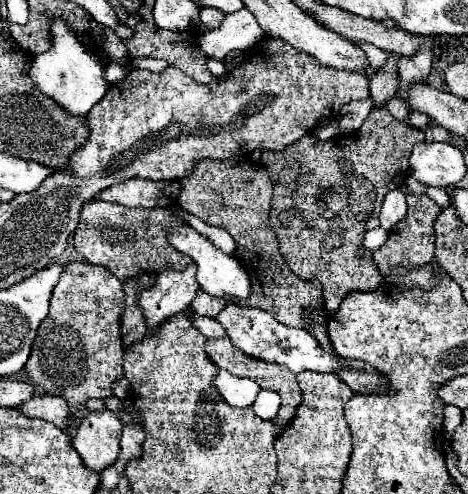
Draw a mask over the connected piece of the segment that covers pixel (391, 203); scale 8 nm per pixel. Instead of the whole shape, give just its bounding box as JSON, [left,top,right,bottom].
[380,188,406,230]

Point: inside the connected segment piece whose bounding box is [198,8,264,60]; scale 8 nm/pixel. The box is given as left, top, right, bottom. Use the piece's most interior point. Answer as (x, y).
(238, 31)

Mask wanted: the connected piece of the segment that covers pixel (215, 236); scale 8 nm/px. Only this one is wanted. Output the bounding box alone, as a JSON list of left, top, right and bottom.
[190,214,236,254]

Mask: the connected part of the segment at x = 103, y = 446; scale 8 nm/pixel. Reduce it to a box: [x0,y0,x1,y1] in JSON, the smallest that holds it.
[72,410,124,472]

